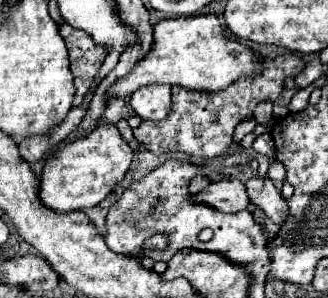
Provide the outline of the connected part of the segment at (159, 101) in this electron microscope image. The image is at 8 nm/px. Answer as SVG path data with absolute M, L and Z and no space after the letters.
M171 85L139 87L129 103L141 119L165 119L171 111Z

